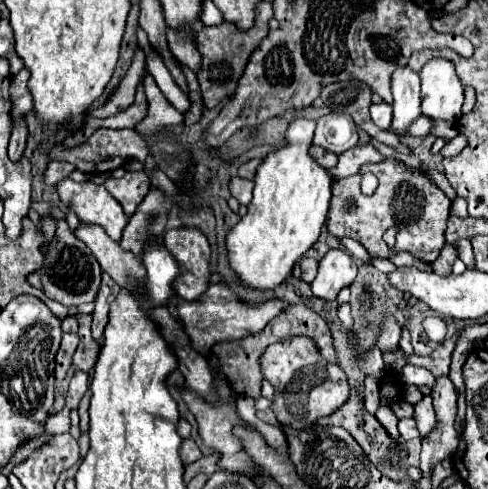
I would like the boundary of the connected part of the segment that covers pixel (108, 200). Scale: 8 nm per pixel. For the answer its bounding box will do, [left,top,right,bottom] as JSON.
[56,178,128,240]

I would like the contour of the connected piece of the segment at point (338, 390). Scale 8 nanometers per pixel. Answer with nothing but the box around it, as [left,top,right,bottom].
[260,336,348,428]

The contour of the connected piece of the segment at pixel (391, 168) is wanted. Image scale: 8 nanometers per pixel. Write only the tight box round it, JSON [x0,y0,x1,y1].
[326,158,450,264]

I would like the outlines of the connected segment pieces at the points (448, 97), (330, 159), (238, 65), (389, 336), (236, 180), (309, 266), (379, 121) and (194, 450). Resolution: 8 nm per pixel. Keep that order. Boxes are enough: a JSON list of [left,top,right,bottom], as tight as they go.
[[422,58,464,120],[310,146,338,168],[194,2,274,110],[376,316,400,352],[230,176,254,206],[300,258,318,282],[370,102,392,130],[180,438,202,464]]

